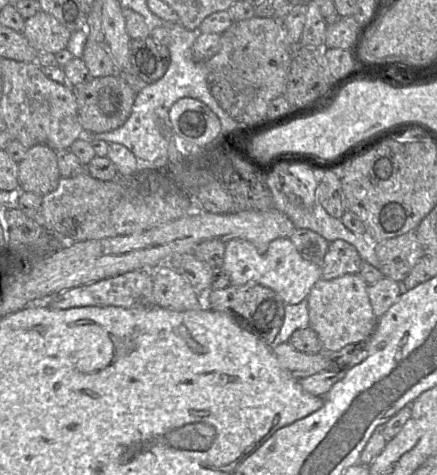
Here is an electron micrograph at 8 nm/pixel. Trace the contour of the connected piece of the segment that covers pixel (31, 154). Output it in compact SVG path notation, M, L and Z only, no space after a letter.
M36 144L28 148L25 157L18 163L18 181L20 191L45 196L58 186L61 175L58 168L56 151L45 144Z

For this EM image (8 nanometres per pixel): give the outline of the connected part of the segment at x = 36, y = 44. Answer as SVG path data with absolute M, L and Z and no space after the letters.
M42 10L25 19L22 33L38 53L52 54L67 48L72 35L54 16Z

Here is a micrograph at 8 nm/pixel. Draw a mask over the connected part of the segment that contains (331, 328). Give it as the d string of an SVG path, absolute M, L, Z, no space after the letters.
M359 274L331 280L320 278L313 285L307 296L309 327L317 333L324 352L337 352L349 344L367 342L378 321L367 288L368 284Z

